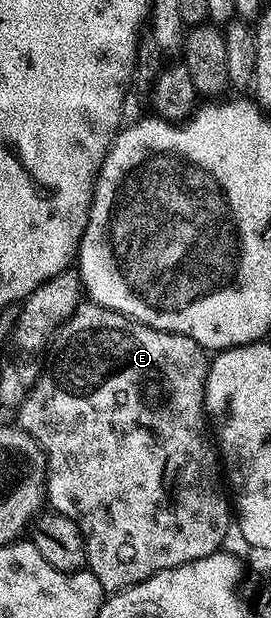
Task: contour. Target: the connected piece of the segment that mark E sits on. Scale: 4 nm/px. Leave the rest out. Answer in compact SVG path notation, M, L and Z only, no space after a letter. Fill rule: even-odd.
M84 301L55 332L49 344L49 362L44 366L39 380L35 382L25 401L17 408L17 426L23 430L24 435L32 435L47 454L46 502L50 506L52 503L55 506L52 508L58 514L69 517L81 529L85 541L87 567L95 574L97 581L101 581L104 592L124 591L126 587L137 585L150 575L156 575L158 571L173 569L177 565L185 565L201 557L209 557L223 546L225 529L233 521L233 511L229 506L229 495L221 478L221 463L209 438L209 423L205 418L203 398L208 366L208 352L199 347L191 336L158 331L149 325L138 323L136 319L130 319L120 311L110 311L90 301Z

